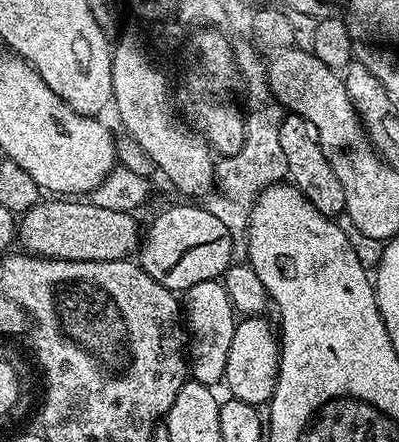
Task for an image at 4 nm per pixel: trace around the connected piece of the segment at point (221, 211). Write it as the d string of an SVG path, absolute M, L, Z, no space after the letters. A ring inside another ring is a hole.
M250 38L232 40L233 59L237 63L238 76L247 89L245 104L244 141L240 153L222 156L214 166L214 182L224 201L208 202L208 209L218 217L220 223L233 236L233 258L241 261L248 256L248 244L245 234L248 232L251 209L257 203L263 189L273 183L282 182L288 176L287 159L280 148L279 133L286 111L270 89L268 68L263 57Z

